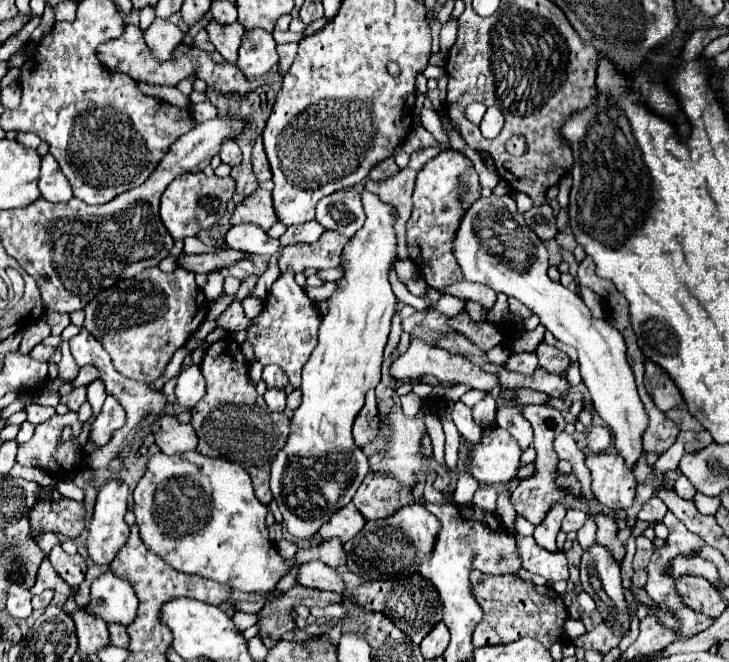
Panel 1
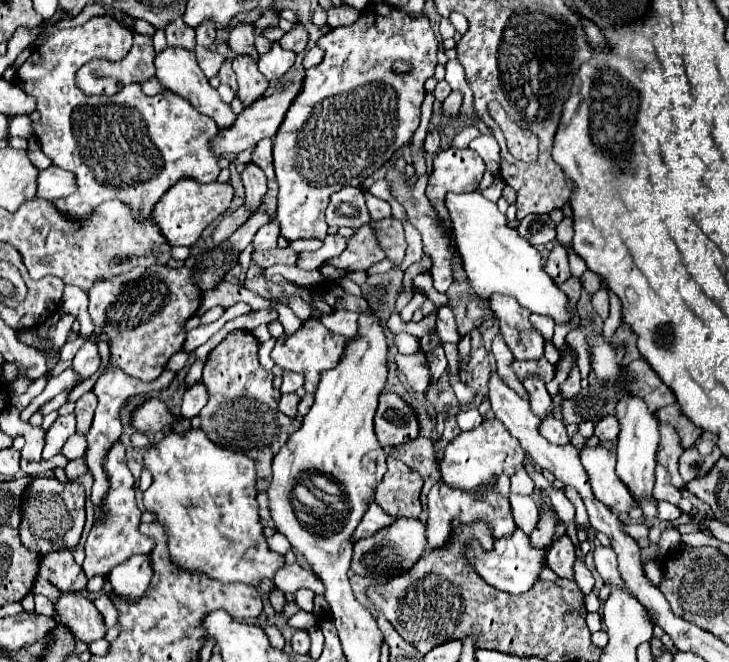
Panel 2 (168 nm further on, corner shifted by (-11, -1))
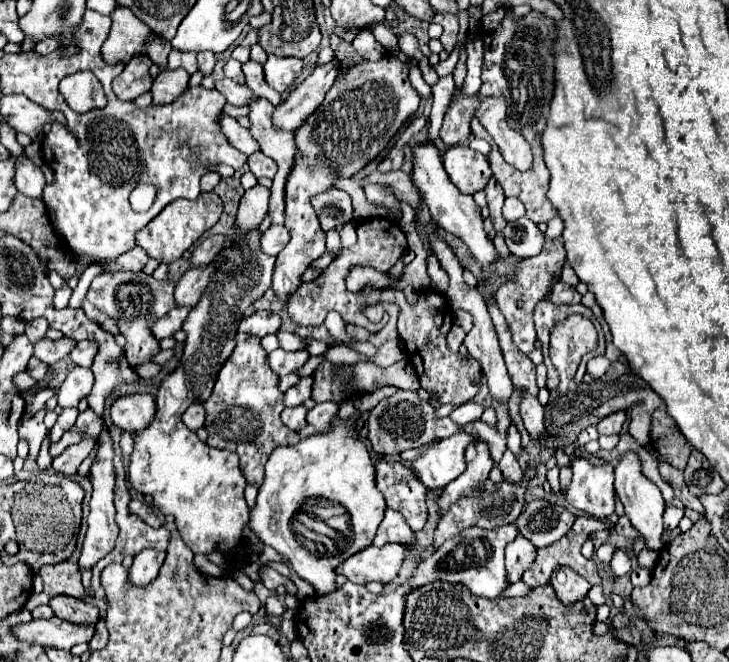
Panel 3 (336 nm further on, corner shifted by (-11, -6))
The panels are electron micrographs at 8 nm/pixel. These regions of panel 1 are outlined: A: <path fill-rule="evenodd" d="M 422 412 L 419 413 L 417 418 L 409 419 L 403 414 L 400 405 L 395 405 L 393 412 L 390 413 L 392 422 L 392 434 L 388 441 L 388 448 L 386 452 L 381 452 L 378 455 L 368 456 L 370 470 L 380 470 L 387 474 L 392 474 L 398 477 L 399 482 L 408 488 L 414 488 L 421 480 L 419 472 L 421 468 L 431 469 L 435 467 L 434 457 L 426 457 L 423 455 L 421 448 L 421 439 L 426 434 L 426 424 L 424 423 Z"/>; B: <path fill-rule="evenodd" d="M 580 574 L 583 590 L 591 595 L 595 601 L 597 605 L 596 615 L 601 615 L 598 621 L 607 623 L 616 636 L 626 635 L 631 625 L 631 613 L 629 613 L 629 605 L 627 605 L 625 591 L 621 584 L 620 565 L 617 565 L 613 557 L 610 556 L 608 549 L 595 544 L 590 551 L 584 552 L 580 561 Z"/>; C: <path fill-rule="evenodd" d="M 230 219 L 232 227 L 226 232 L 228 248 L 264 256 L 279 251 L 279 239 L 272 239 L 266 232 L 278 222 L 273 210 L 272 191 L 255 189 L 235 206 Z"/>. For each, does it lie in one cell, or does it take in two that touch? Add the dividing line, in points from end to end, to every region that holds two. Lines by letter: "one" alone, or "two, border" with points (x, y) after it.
A: one
B: one
C: two, border (232, 226), (243, 222), (252, 222), (265, 231)

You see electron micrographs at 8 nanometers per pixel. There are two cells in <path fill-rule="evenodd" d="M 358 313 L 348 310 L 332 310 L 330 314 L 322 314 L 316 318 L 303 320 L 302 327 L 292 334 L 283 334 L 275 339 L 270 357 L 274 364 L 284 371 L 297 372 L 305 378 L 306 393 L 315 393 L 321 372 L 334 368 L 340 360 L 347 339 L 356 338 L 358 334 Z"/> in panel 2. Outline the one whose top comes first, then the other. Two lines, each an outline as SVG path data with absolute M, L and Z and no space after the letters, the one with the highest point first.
M332 310L330 314L318 316L319 322L331 332L338 333L346 339L356 338L358 334L358 313L348 310Z
M309 317L307 320L303 320L302 327L298 328L296 332L283 334L275 339L270 357L274 364L283 368L284 371L301 374L305 378L303 387L306 393L315 393L320 373L336 366L346 343L347 339L344 336L331 332L319 320Z

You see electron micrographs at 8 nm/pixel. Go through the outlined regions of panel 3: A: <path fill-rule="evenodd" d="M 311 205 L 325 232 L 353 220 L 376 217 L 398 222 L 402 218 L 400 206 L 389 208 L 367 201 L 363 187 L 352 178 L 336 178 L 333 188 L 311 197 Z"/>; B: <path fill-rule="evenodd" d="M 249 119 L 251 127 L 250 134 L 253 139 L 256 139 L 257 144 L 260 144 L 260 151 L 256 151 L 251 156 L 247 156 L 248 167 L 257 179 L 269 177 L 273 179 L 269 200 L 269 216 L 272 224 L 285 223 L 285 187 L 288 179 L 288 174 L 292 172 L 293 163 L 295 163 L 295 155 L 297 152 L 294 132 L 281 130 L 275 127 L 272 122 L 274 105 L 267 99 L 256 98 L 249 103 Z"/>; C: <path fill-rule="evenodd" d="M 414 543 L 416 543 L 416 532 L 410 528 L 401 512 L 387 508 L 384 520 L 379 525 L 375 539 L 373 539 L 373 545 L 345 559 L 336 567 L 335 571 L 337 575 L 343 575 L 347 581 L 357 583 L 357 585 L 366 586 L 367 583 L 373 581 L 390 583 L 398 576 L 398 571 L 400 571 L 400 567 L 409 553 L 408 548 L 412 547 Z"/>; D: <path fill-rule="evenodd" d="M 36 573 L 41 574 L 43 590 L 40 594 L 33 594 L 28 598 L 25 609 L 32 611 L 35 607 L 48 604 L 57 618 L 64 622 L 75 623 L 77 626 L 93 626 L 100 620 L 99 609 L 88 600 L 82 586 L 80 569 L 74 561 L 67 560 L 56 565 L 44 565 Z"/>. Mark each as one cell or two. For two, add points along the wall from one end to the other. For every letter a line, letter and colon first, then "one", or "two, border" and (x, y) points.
A: two, border (333, 188), (342, 190), (349, 197), (354, 219)
B: two, border (261, 149), (275, 163), (276, 172), (273, 178)
C: two, border (373, 545), (379, 546), (388, 542), (399, 542), (407, 548)
D: two, border (87, 600), (57, 594), (48, 603)

